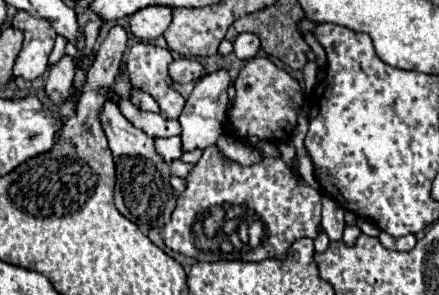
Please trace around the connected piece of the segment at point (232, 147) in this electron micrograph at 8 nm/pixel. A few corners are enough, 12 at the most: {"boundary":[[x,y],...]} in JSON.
{"boundary":[[225,136],[217,140],[231,160],[251,166],[261,160],[257,148]]}

